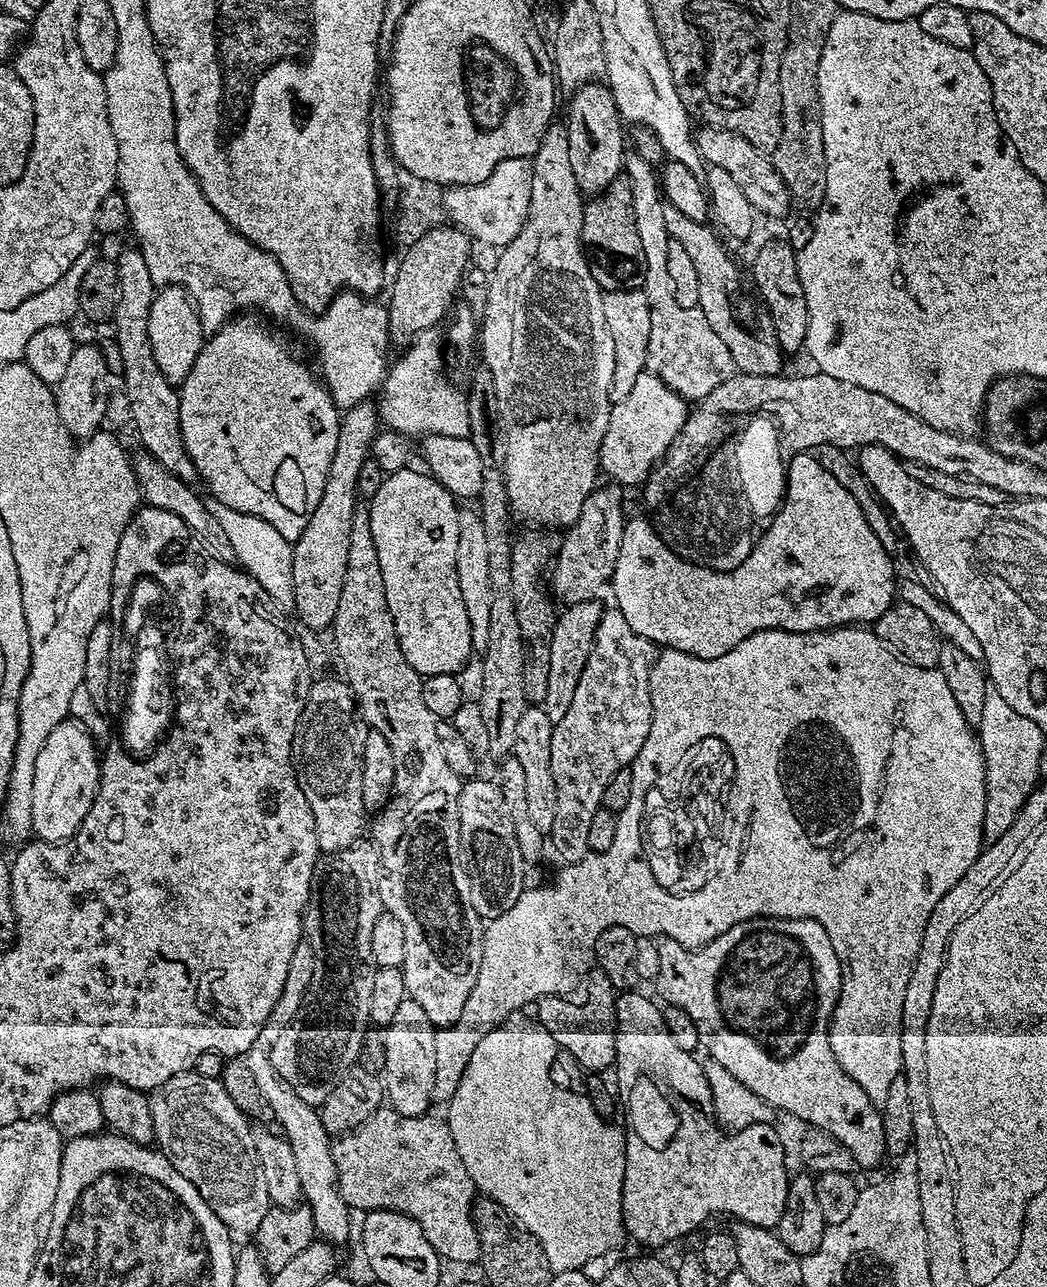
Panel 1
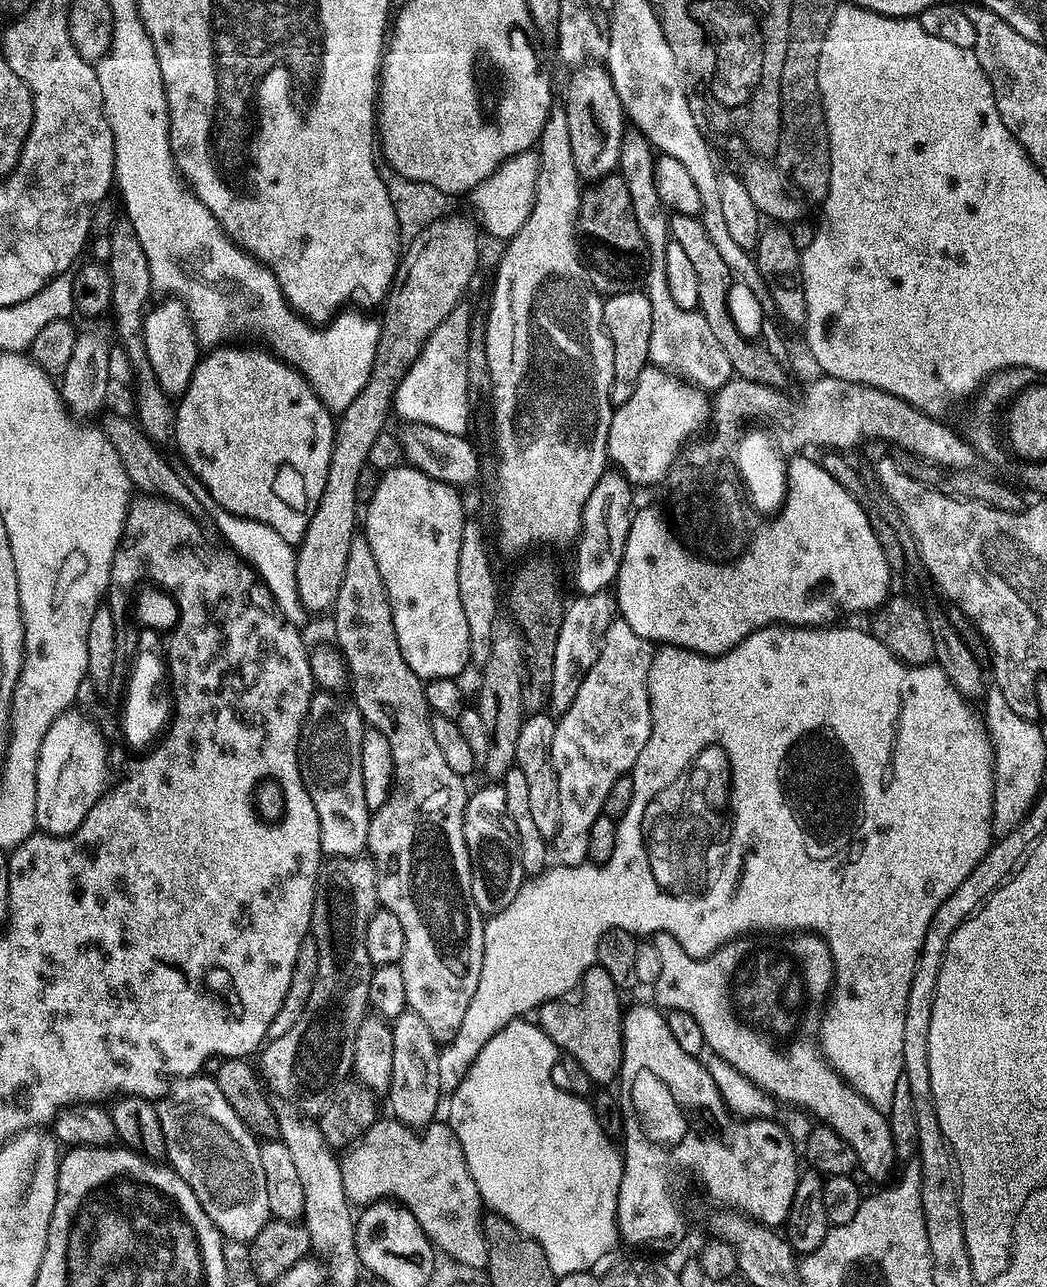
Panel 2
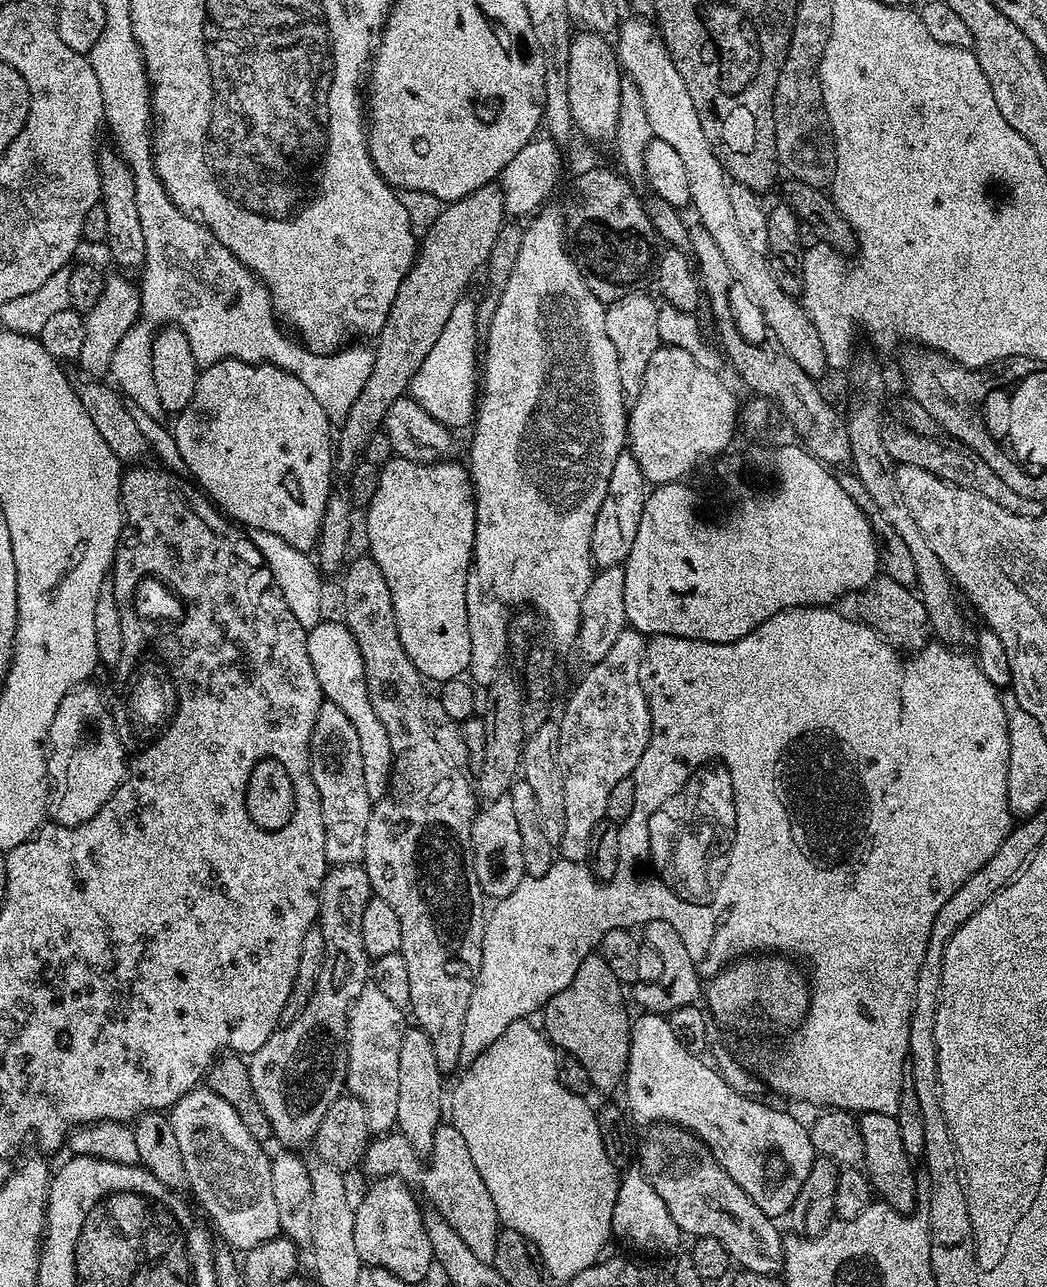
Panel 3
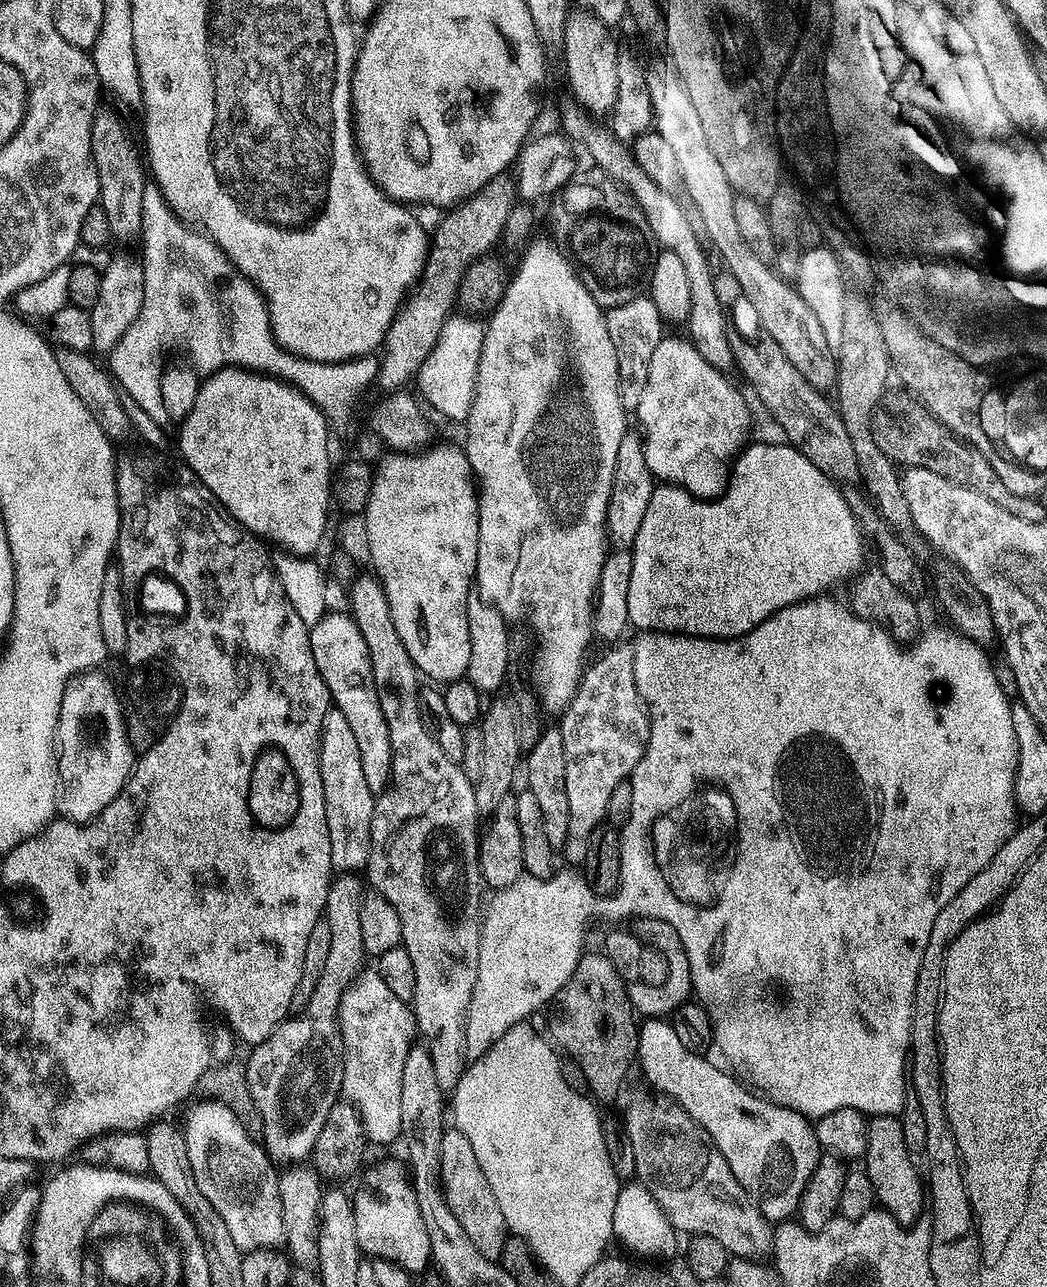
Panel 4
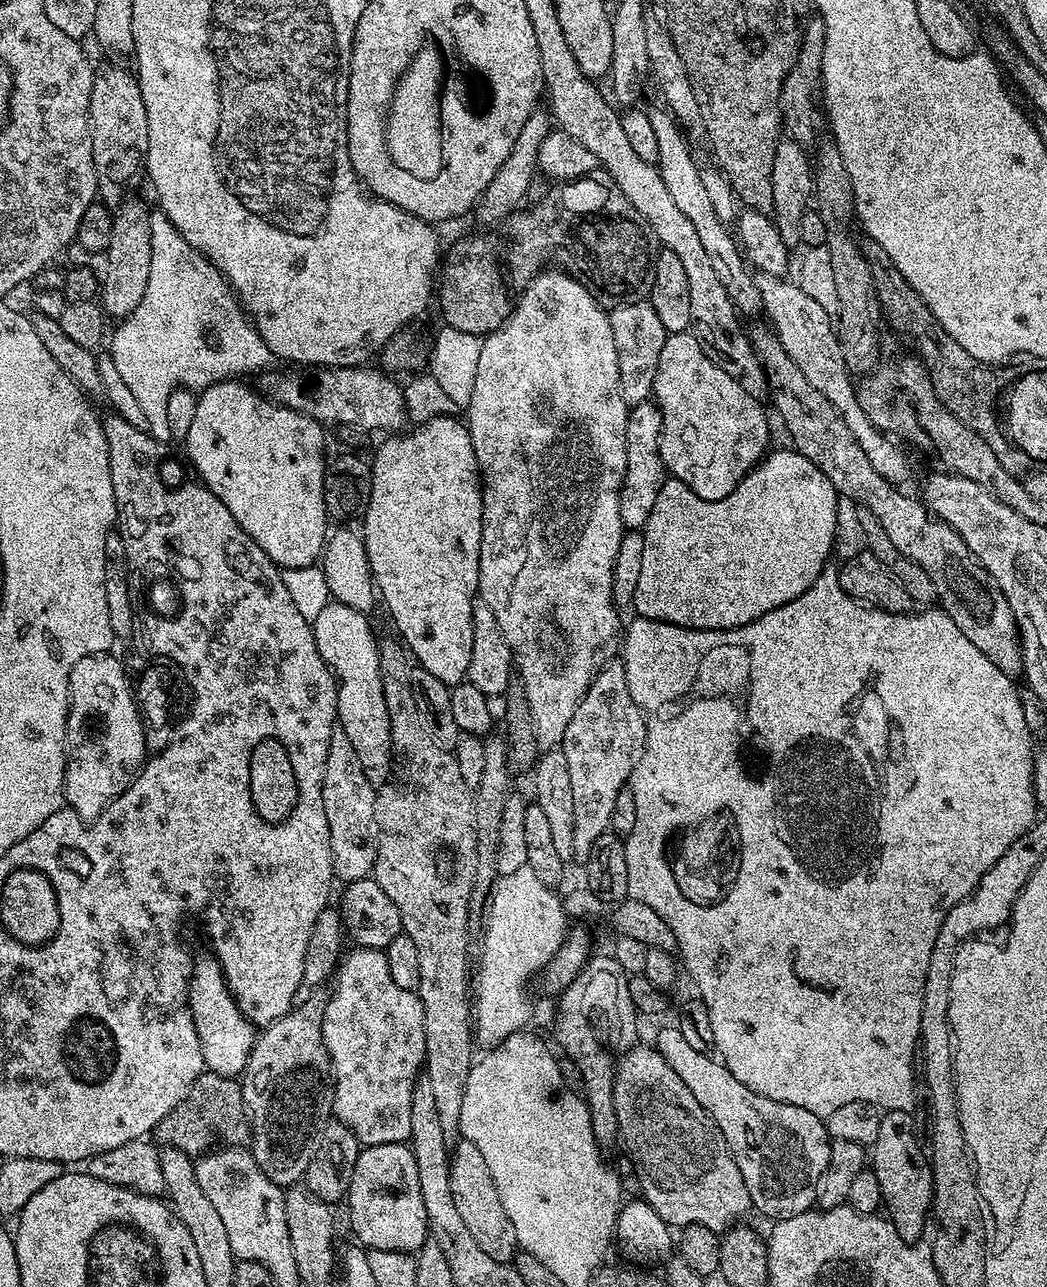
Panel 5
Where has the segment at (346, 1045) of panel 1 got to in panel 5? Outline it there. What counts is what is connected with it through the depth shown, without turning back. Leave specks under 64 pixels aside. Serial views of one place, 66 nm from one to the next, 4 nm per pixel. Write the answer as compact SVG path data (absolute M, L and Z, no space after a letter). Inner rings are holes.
M323 995L311 996L307 1002L293 1006L285 1016L267 1025L257 1035L248 1065L242 1073L244 1107L248 1110L248 1121L252 1123L250 1151L262 1174L266 1174L270 1182L281 1186L296 1186L303 1181L304 1171L310 1166L310 1158L314 1158L316 1145L322 1139L324 1125L333 1115L332 1059L328 1056L322 1038L325 1003Z

